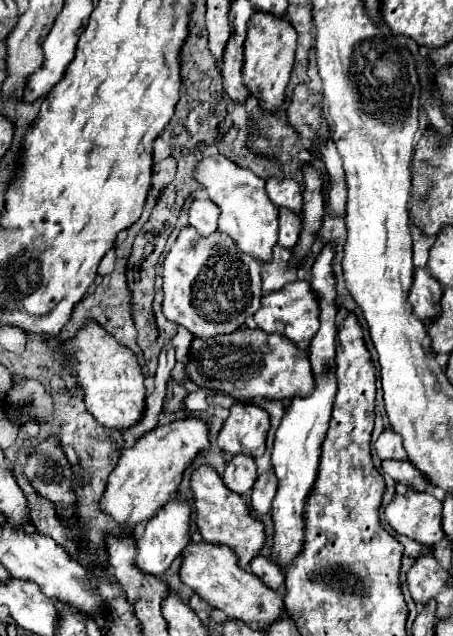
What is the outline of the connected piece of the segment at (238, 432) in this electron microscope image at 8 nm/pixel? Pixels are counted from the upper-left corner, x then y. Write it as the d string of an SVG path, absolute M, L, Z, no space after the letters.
M236 402L218 434L218 448L232 456L246 454L258 458L266 452L268 428L270 420L266 410Z

